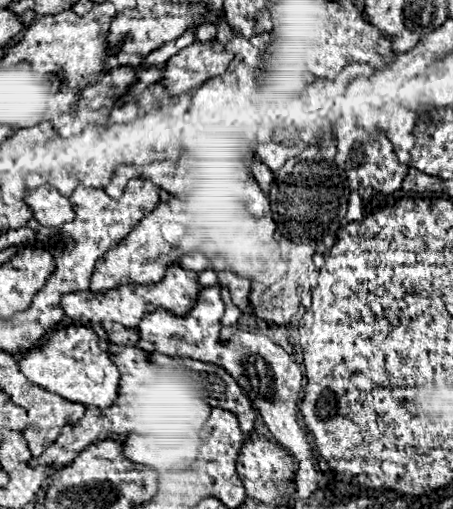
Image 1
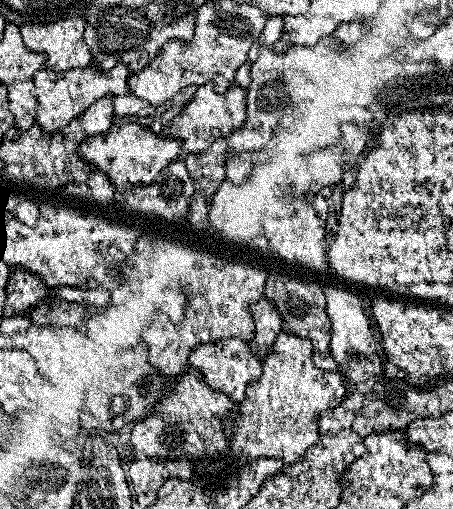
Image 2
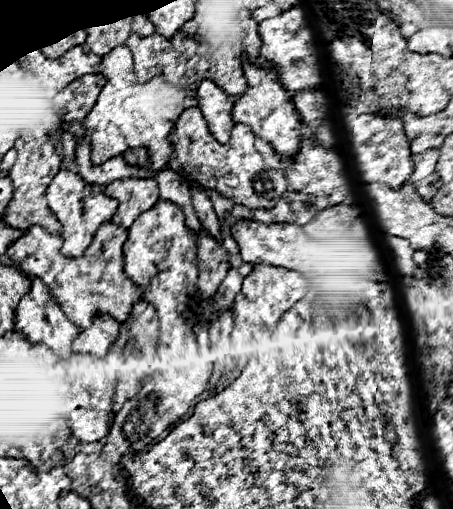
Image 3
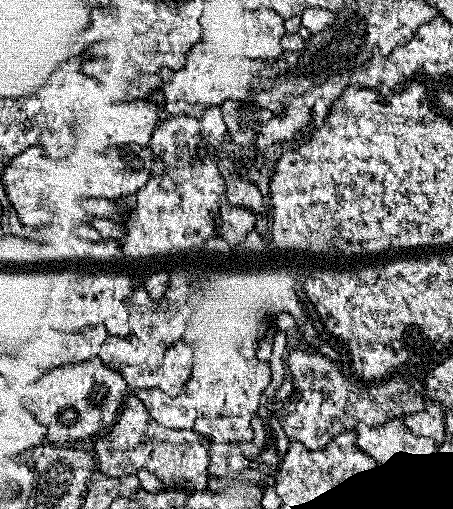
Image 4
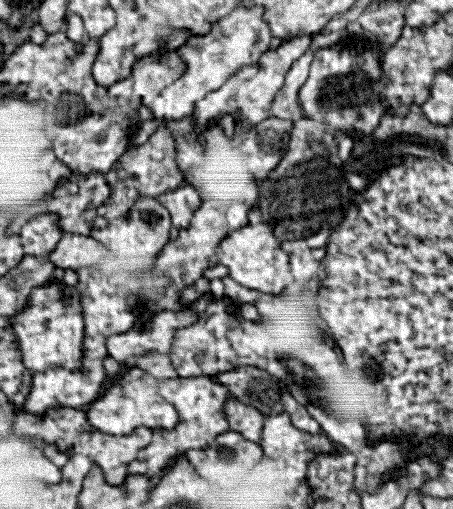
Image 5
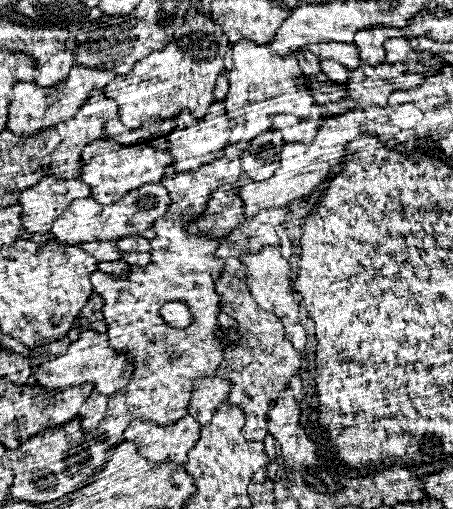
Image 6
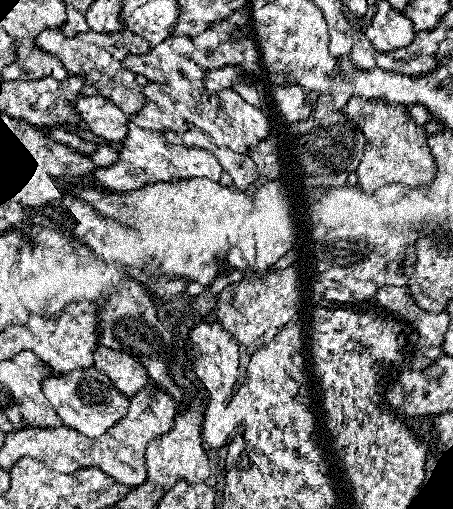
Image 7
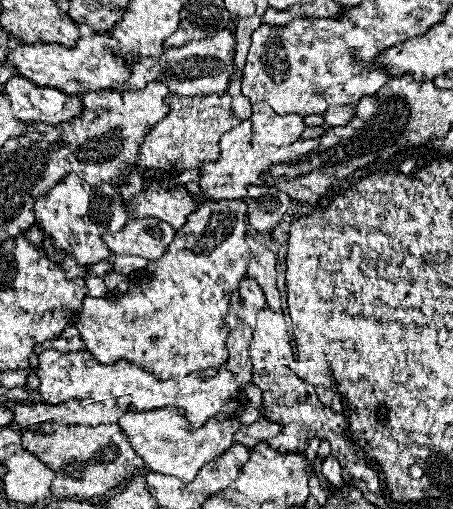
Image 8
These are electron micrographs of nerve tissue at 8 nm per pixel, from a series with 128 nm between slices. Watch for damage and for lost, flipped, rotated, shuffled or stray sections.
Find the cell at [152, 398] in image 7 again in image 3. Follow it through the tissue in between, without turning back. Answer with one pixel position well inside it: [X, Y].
[79, 385]

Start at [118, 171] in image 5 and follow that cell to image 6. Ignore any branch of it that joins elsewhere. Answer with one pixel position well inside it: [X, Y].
[192, 143]

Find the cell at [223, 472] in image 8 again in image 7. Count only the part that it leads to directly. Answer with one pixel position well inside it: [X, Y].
[88, 404]

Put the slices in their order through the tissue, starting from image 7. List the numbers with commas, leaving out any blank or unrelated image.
7, 1, 5, 3, 2, 6, 4, 8

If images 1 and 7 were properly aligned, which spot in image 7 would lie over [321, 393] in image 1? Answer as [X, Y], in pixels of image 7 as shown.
[246, 413]

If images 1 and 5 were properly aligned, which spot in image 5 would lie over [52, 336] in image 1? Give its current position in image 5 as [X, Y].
[100, 383]

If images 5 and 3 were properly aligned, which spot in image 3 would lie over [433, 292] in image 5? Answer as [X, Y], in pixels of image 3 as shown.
[295, 462]

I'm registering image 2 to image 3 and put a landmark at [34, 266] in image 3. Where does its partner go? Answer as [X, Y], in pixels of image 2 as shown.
[171, 358]

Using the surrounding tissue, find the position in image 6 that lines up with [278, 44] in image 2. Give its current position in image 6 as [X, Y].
[246, 70]

